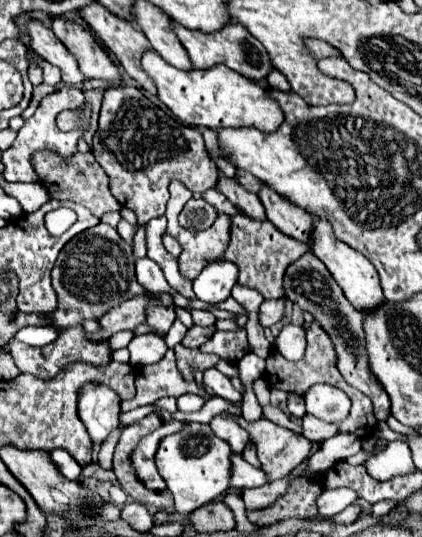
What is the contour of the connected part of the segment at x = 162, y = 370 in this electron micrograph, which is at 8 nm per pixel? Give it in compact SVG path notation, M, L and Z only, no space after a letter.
M167 352L165 360L151 364L151 366L143 366L139 368L139 372L135 374L135 396L131 402L123 402L121 410L129 412L137 406L145 406L145 404L155 404L159 398L163 396L181 396L181 394L199 394L201 398L209 400L215 394L201 390L195 381L186 382L180 374L177 366L175 366L175 354Z

